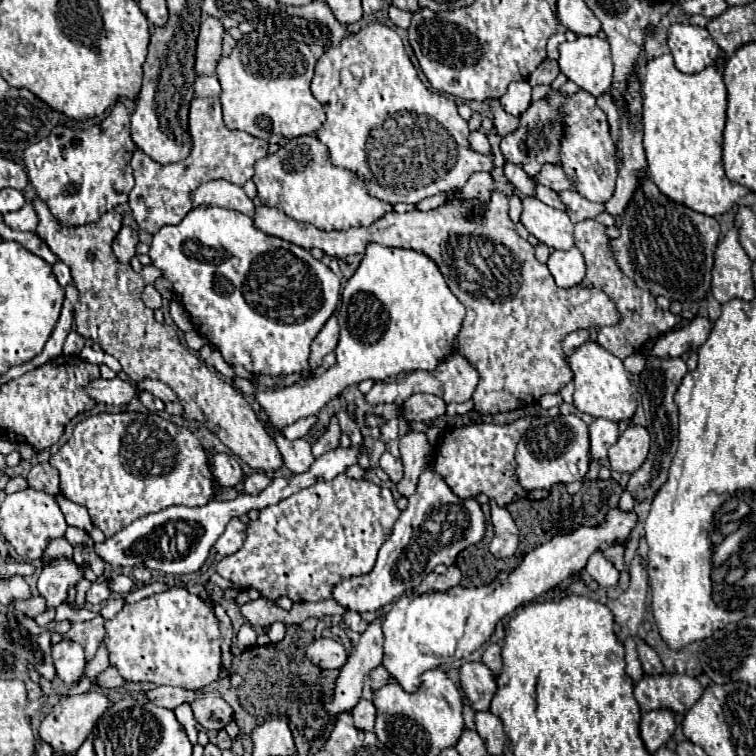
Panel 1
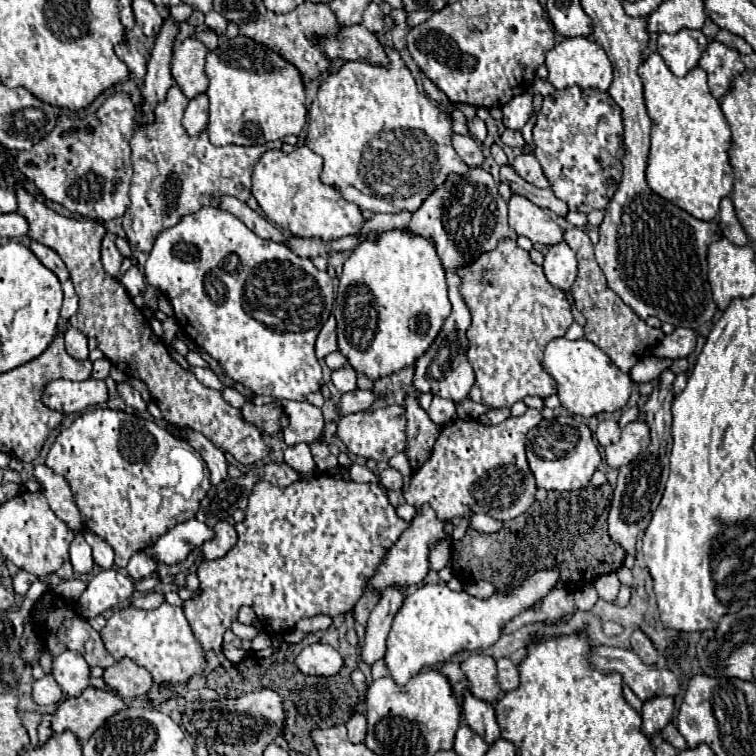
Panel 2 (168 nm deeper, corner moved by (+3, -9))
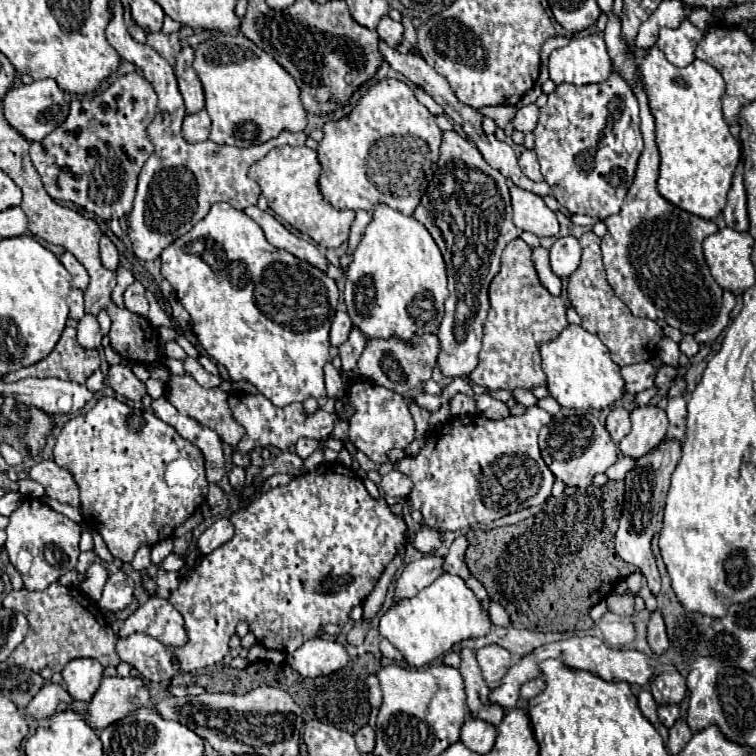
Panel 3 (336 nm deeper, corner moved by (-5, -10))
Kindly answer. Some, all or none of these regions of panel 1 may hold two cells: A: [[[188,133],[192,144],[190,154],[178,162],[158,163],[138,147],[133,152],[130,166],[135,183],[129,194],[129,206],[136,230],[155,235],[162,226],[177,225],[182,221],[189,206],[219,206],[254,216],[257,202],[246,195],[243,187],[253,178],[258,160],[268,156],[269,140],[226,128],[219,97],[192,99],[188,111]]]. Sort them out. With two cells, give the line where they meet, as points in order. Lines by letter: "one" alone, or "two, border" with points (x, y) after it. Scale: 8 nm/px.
A: two, border (242, 187), (223, 178), (211, 179), (201, 183), (190, 194), (189, 205)

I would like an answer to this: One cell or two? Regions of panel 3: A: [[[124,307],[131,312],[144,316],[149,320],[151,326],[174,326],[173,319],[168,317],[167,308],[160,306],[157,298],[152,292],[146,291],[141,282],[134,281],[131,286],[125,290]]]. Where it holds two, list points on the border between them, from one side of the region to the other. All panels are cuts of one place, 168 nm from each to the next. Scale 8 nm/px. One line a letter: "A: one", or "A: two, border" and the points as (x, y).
A: two, border (145, 290), (143, 295), (148, 304), (146, 316)

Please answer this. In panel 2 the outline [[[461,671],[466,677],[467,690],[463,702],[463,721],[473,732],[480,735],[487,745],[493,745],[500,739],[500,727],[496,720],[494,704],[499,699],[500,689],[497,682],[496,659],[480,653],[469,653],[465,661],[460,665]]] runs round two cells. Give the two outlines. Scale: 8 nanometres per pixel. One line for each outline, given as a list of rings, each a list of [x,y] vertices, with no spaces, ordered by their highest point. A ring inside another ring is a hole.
[[[469,653],[460,668],[466,677],[465,685],[473,697],[495,704],[502,691],[497,682],[496,659],[480,653]]]
[[[467,689],[461,709],[465,724],[480,735],[487,745],[493,745],[500,739],[500,727],[496,720],[494,704],[476,699]]]

